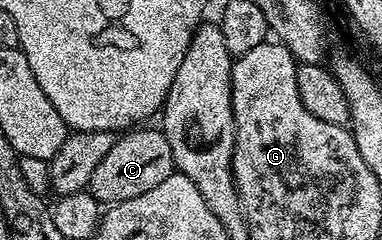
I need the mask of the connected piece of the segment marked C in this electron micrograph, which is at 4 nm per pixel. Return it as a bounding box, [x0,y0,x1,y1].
[88,127,174,207]

